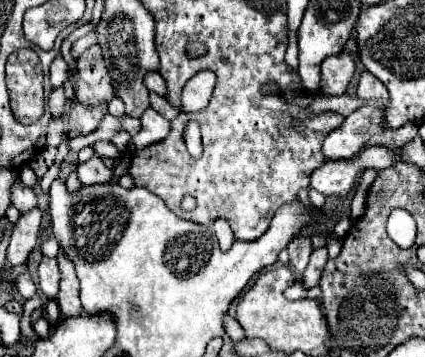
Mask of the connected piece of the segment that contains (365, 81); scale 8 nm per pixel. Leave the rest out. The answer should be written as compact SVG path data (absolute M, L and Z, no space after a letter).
M364 70L364 72L360 74L360 84L358 84L356 94L358 94L358 98L362 98L362 100L380 98L380 100L390 102L390 96L388 96L386 86L384 86L376 76L372 76L368 70Z

